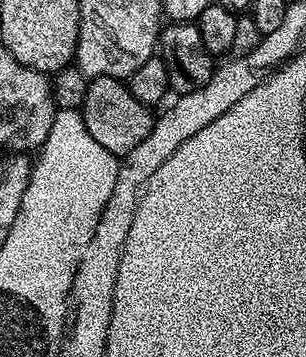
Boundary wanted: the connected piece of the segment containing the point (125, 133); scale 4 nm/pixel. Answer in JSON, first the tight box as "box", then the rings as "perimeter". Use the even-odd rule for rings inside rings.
{"box":[80,76,156,158],"perimeter":[[[95,76],[89,81],[80,111],[84,126],[88,126],[88,134],[92,134],[92,138],[96,138],[96,142],[100,142],[104,150],[119,158],[136,150],[136,146],[140,146],[140,142],[144,142],[148,134],[152,134],[156,119],[155,113],[150,113],[153,111],[147,105],[132,98],[129,87],[123,81],[111,76]]]}

